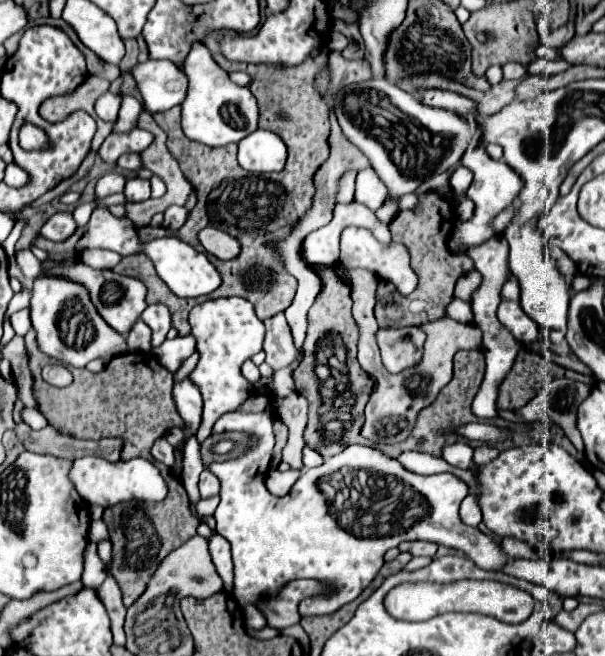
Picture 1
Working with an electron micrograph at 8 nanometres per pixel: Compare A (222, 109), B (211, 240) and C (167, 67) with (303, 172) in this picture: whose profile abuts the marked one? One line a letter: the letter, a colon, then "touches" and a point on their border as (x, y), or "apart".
A: touches (196, 140)
B: touches (225, 233)
C: touches (165, 109)

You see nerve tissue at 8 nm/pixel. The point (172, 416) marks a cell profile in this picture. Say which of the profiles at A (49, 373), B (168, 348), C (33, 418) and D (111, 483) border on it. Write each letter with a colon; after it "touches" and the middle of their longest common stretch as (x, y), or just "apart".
A: touches (53, 384)
B: touches (161, 362)
C: touches (44, 416)
D: touches (128, 458)

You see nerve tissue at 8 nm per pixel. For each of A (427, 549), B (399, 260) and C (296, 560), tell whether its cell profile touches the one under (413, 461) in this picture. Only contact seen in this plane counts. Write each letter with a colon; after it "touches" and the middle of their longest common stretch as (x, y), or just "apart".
A: apart
B: apart
C: touches (414, 471)

